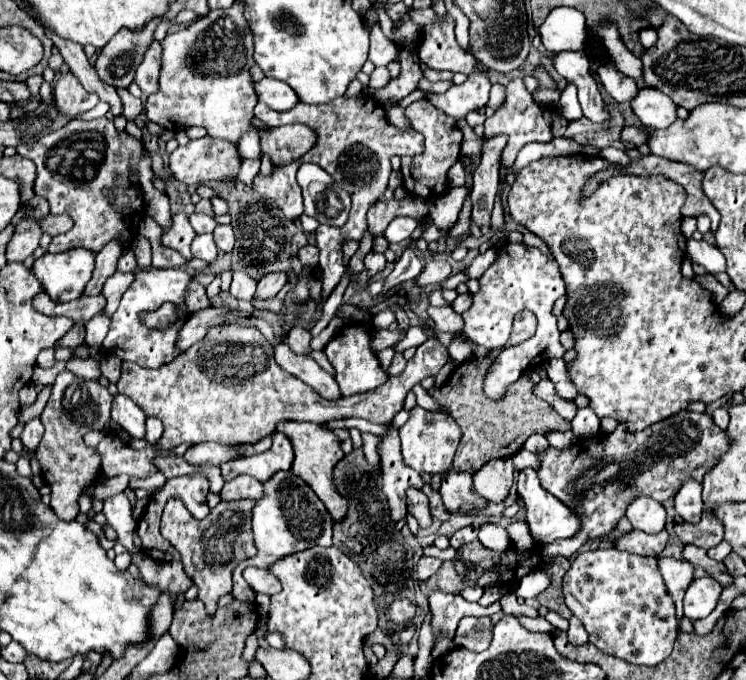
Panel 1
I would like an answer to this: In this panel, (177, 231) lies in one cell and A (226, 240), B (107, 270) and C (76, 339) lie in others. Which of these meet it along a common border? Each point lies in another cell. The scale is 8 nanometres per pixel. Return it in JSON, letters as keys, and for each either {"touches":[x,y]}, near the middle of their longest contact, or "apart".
{"A":"apart","B":"apart","C":"apart"}

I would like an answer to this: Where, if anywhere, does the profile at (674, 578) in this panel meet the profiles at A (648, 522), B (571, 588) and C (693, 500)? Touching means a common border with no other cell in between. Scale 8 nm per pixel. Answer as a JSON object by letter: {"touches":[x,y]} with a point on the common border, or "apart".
{"A":"apart","B":{"touches":[668,592]},"C":"apart"}

